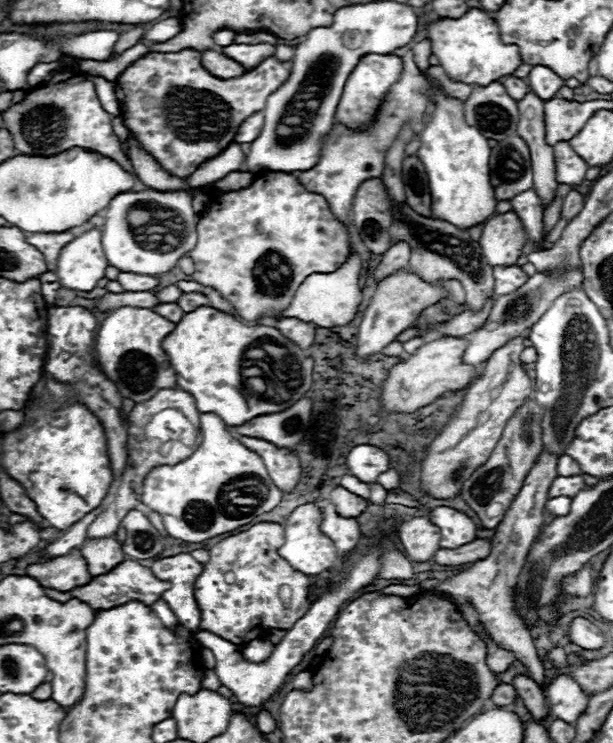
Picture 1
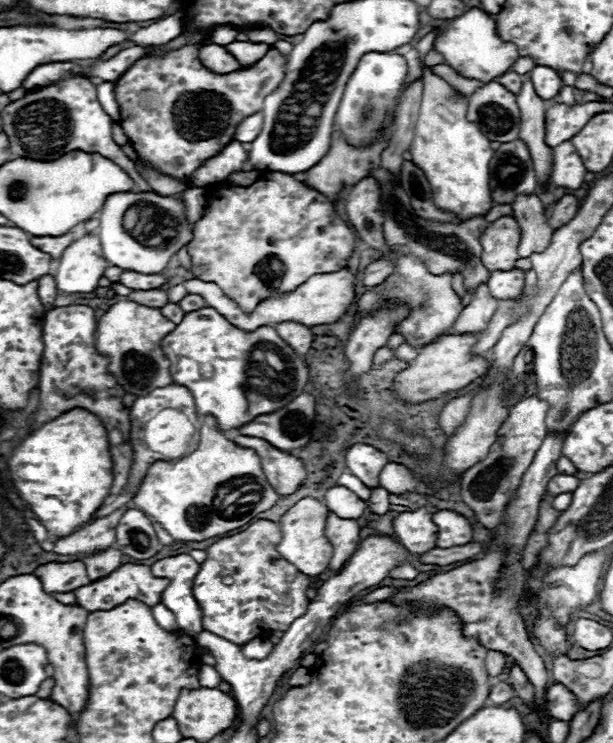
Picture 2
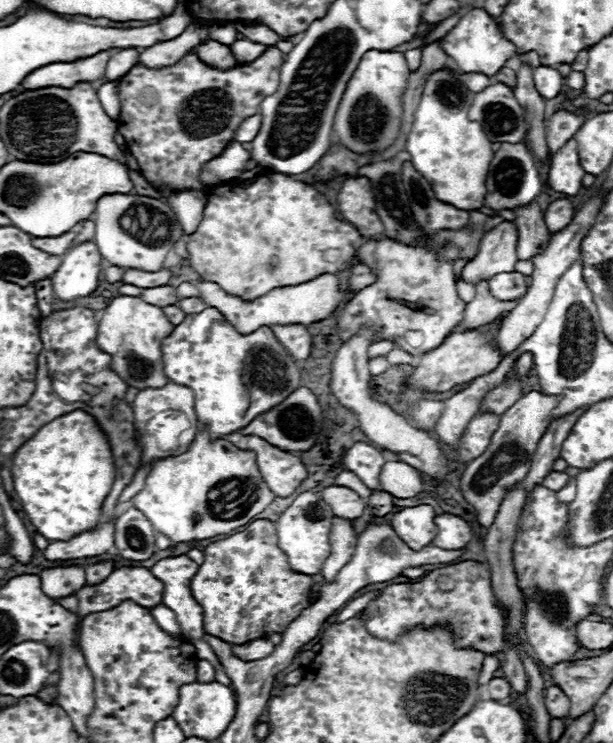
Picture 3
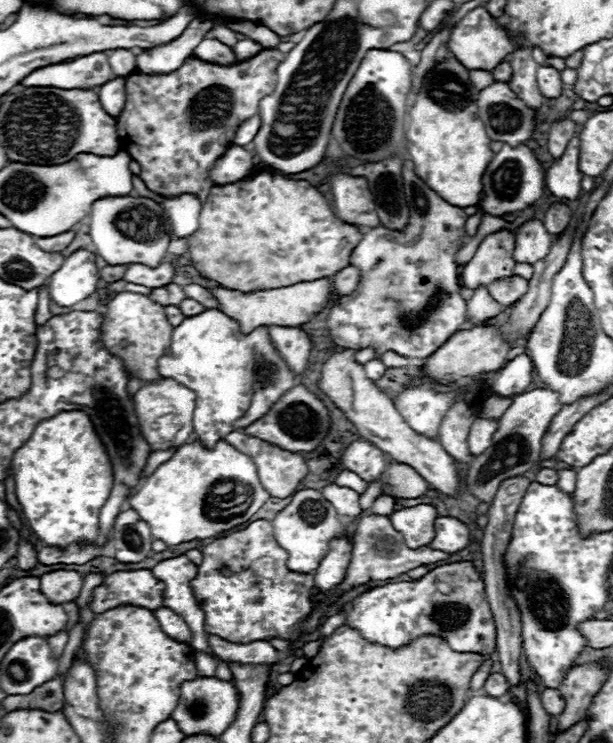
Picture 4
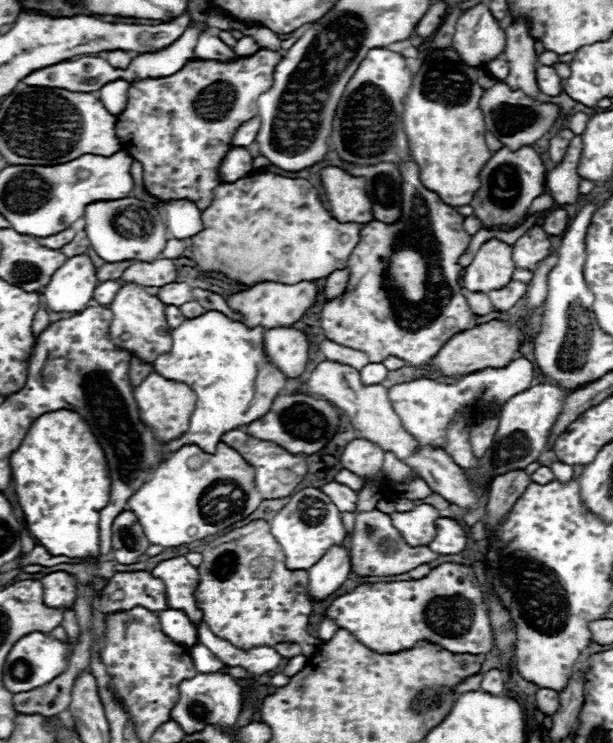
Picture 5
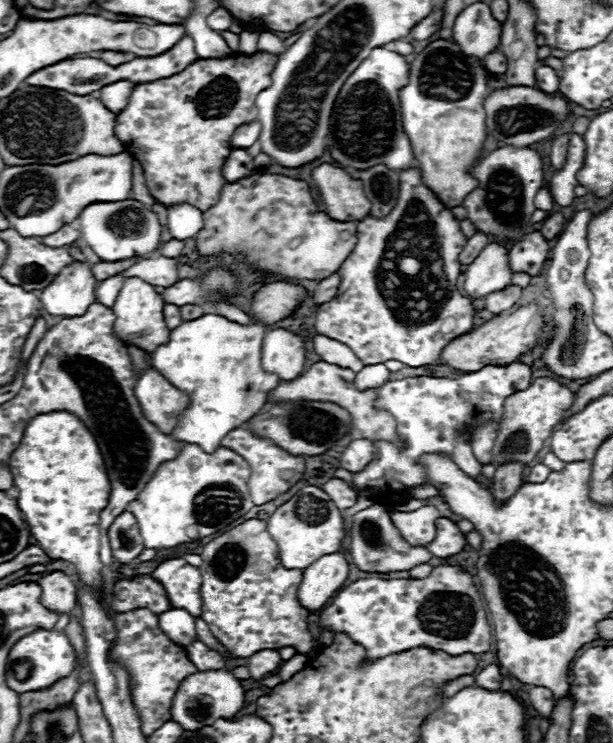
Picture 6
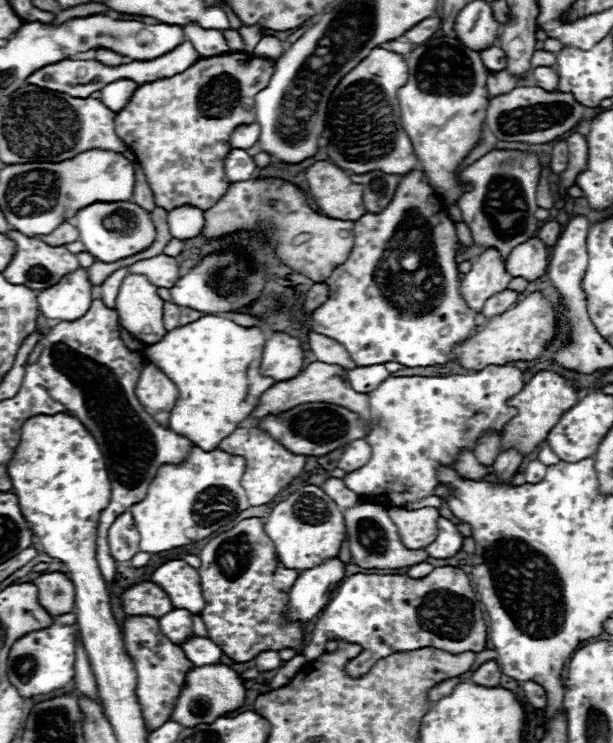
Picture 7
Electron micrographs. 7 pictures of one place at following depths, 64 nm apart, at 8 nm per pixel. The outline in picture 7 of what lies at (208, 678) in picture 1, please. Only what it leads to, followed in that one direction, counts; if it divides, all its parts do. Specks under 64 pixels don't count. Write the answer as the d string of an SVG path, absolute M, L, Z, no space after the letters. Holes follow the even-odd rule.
M190 636L186 642L180 644L182 650L186 652L188 660L194 666L206 666L206 664L218 664L222 658L222 648L216 646L210 638L202 636Z

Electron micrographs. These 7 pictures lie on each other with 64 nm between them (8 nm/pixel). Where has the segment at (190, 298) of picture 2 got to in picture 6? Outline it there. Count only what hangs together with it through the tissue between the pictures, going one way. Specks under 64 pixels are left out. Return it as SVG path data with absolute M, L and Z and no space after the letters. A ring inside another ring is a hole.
M188 304L188 306L182 306L182 308L180 308L180 316L182 316L184 322L188 322L188 320L196 320L196 318L200 318L202 314L204 314L204 308L200 308L200 306L192 306L192 304Z

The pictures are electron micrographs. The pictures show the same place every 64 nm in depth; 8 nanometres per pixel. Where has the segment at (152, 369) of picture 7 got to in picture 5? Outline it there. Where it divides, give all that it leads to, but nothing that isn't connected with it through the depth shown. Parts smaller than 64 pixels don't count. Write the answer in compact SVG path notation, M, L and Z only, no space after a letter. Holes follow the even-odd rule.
M150 372L144 382L140 386L134 388L134 398L136 398L136 404L140 406L140 418L144 418L144 422L148 426L152 426L150 422L154 422L154 416L162 416L166 418L166 428L164 430L156 430L154 432L162 438L162 440L172 440L176 436L180 436L184 430L188 430L188 418L194 410L194 402L196 402L196 396L192 394L192 390L180 382L172 382L172 380L166 380L162 378L160 374L156 372Z

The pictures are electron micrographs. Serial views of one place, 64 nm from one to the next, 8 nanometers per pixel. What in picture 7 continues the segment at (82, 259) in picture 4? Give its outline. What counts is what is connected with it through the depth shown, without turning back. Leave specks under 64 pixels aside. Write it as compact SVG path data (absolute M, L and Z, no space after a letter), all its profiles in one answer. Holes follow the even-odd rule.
M84 268L66 274L52 290L38 294L38 310L48 320L74 322L82 318L92 302L92 284Z

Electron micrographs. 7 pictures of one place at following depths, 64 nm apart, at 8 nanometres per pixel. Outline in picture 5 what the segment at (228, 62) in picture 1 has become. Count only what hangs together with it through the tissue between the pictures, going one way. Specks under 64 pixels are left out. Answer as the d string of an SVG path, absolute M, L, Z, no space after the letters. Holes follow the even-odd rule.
M206 30L200 32L194 54L198 60L222 60L222 62L226 62L226 60L236 58L236 54L230 46L226 46L218 36L208 34Z

